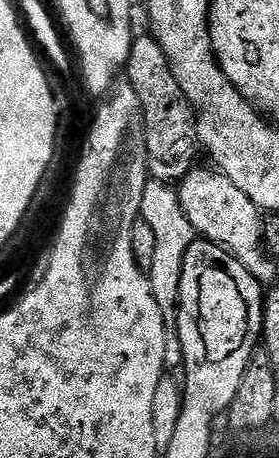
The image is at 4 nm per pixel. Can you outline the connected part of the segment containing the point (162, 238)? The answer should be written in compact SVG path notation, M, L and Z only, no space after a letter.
M148 178L145 193L141 193L139 214L145 221L149 221L149 226L153 228L153 233L157 236L157 254L153 256L149 278L153 297L157 297L157 305L161 308L161 317L165 320L165 368L168 372L175 373L183 366L183 350L179 336L181 273L185 265L185 253L189 253L189 245L195 242L197 232L193 229L179 200L178 190L166 179Z

